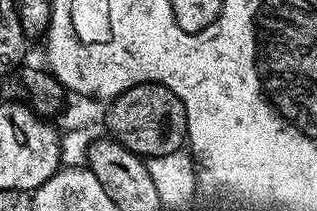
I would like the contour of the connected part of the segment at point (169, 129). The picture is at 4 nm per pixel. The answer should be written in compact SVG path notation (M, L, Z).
M156 81L134 85L112 99L106 109L107 133L138 157L167 159L182 145L184 148L187 141L187 112L181 99L177 99L169 87L158 85Z

